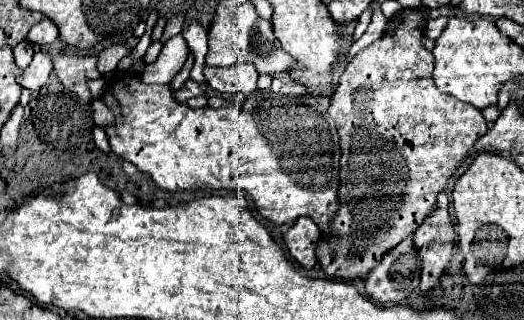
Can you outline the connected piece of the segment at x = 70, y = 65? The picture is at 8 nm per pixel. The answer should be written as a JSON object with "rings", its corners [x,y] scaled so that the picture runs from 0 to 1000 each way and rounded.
{"rings":[[[101,175],[105,231],[113,238],[116,263],[143,288],[158,319],[174,319],[174,288],[166,275],[170,250],[189,244],[185,219],[185,181],[181,175]]]}

